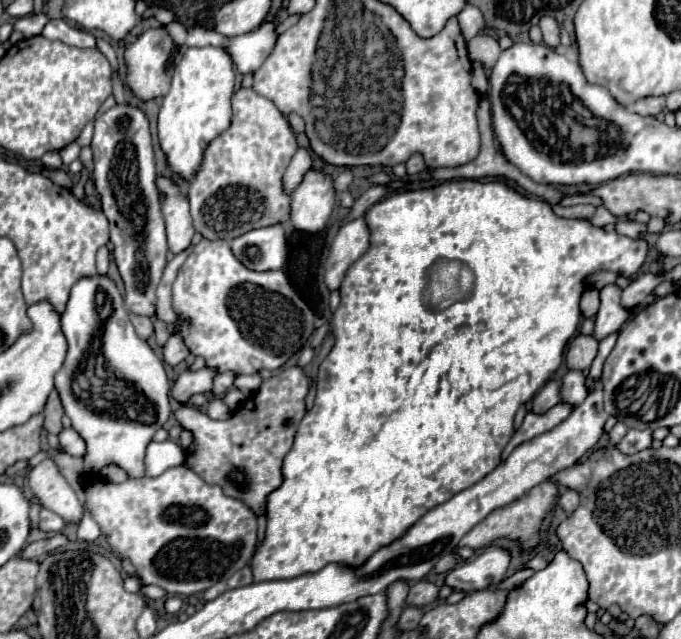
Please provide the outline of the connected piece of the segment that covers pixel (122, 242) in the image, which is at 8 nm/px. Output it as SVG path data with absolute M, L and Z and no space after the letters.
M128 103L114 105L94 121L94 139L92 139L92 153L94 153L94 185L102 199L102 213L110 221L110 241L114 243L114 257L118 271L126 285L126 307L136 315L152 317L156 311L156 287L160 283L162 271L166 267L166 231L164 231L164 219L160 211L160 197L156 191L156 165L154 165L154 151L152 151L152 139L148 129L146 115Z

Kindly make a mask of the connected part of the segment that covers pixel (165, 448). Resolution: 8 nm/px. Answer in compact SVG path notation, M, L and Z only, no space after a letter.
M166 439L162 443L152 441L144 457L144 475L158 477L172 467L184 465L184 461L186 461L186 451L176 441L172 439Z

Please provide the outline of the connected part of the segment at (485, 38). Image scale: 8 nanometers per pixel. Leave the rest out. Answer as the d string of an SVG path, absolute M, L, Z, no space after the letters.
M480 33L468 41L468 53L472 61L482 63L484 67L492 67L498 61L502 49L498 47L498 41L494 37Z

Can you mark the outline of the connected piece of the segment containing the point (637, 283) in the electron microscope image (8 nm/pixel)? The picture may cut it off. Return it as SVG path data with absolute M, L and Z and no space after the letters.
M646 273L646 275L636 277L636 279L622 291L622 307L634 309L636 305L640 305L640 303L646 299L646 295L650 295L660 281L662 281L662 275L652 275L652 273Z

